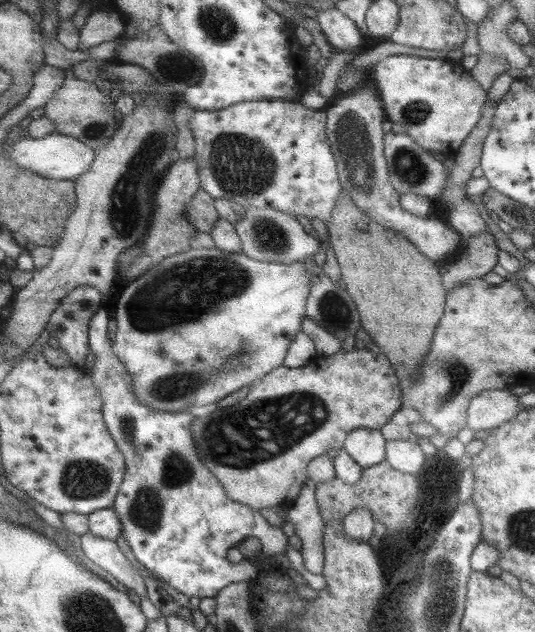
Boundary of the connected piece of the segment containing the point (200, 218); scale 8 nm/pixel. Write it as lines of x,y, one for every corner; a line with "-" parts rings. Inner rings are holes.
199,189
183,207
183,216
195,227
195,231
209,233
216,219
219,218
213,199
205,191

